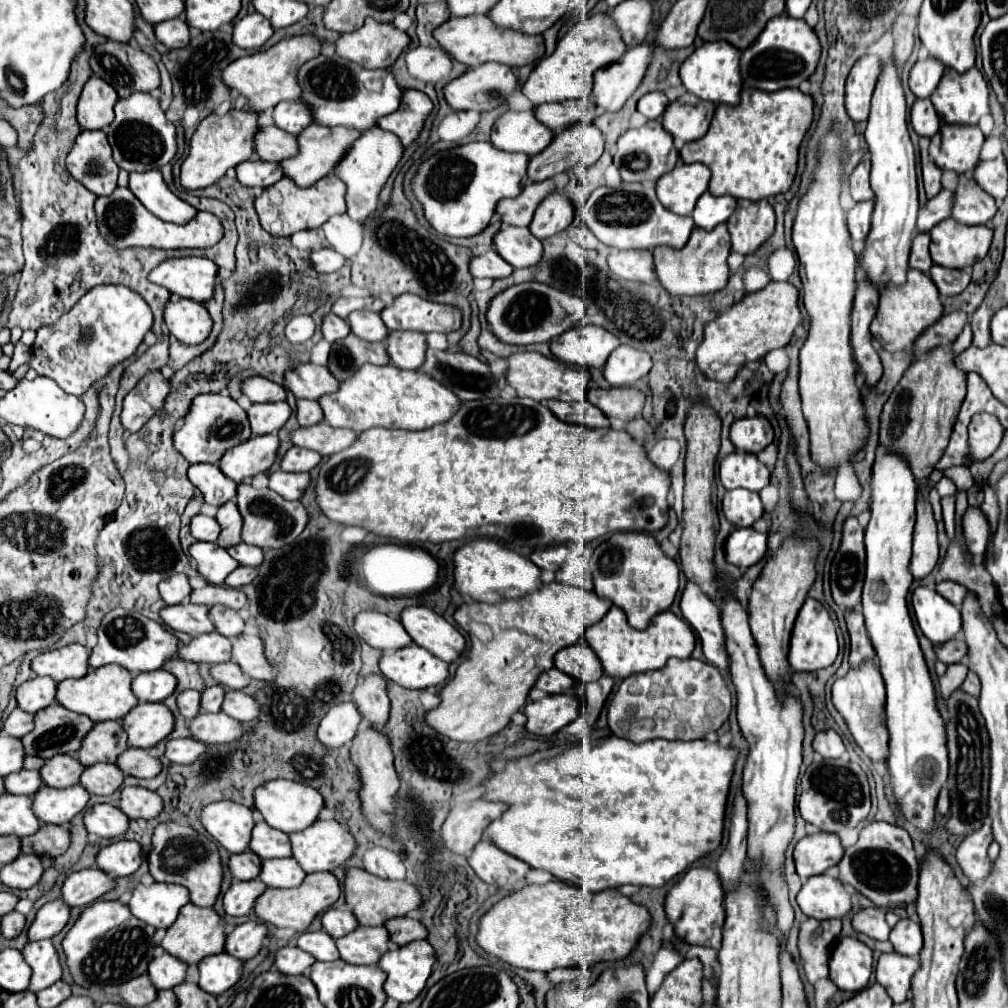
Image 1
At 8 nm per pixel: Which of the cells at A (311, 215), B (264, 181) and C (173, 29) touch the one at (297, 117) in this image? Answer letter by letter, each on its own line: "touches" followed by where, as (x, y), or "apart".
A: apart
B: apart
C: apart

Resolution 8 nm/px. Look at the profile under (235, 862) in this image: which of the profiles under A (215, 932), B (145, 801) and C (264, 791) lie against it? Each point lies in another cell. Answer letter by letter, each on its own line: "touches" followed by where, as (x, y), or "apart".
A: apart
B: apart
C: apart

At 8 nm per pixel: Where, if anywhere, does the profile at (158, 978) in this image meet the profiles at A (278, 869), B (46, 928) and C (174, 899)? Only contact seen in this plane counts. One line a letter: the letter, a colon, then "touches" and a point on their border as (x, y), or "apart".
A: apart
B: apart
C: apart

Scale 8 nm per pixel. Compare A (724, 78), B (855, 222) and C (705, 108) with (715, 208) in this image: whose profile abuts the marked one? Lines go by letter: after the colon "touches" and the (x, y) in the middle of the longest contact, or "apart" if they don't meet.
A: apart
B: apart
C: apart

